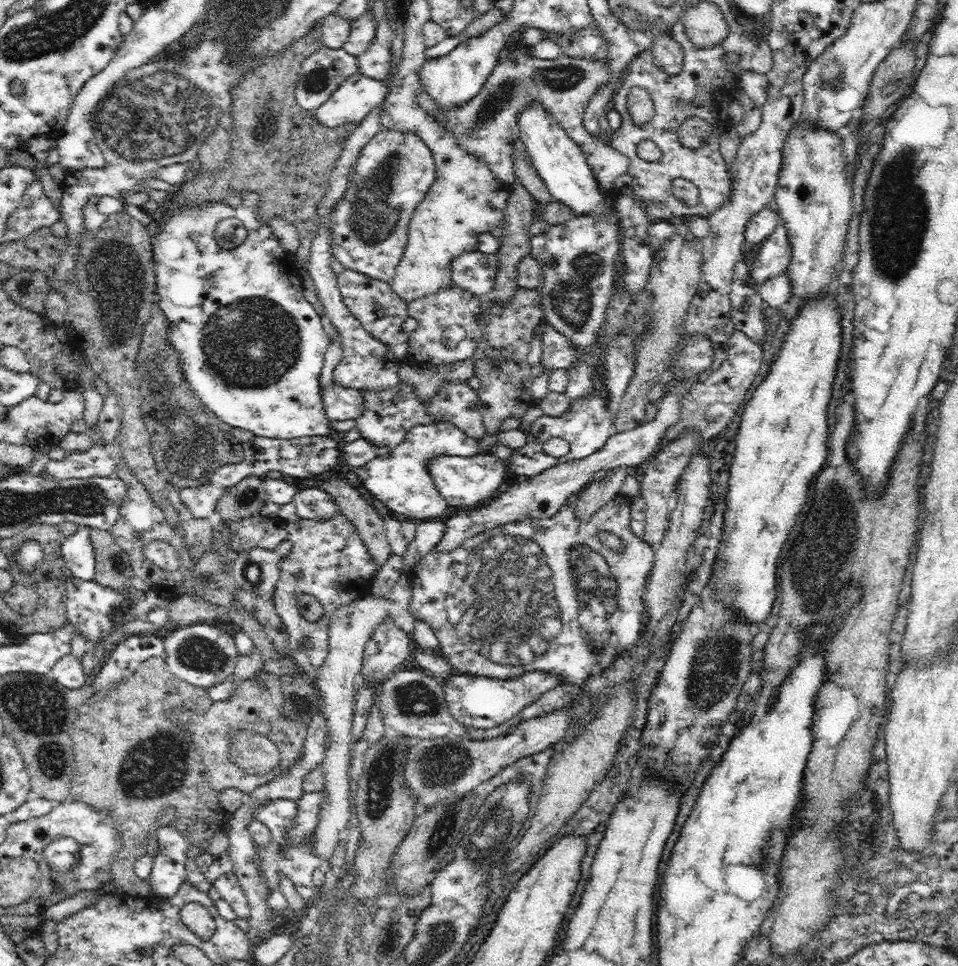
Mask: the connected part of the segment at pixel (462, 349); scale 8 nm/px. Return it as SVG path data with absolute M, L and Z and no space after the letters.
M452 285L407 304L408 316L416 319L418 326L414 332L409 333L408 356L402 359L402 363L422 370L452 364L454 361L470 360L482 338L482 329L476 319L480 312L480 297Z

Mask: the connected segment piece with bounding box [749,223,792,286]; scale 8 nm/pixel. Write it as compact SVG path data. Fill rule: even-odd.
M782 223L761 244L753 265L749 267L754 286L761 285L765 280L786 271L792 256L788 231Z

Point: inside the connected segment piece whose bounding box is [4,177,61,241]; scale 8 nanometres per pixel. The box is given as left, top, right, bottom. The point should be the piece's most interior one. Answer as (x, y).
(35, 211)

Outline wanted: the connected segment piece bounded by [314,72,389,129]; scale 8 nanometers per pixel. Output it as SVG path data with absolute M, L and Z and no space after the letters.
M364 74L350 76L314 110L316 121L328 128L336 128L346 122L360 122L374 106L380 106L389 92L386 82L369 78Z

